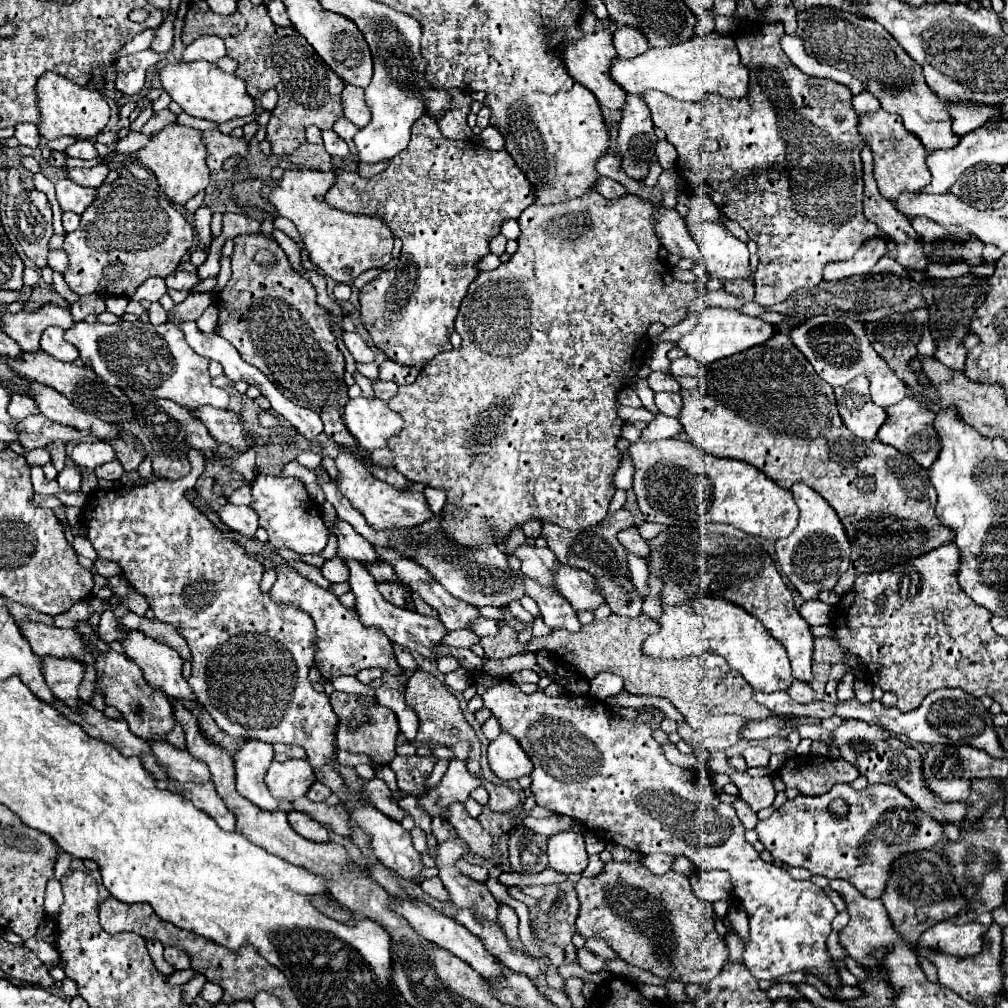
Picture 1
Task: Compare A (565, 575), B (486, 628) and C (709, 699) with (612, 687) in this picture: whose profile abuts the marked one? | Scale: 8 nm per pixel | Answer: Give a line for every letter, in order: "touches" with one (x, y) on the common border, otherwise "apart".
A: apart
B: apart
C: touches (612, 673)

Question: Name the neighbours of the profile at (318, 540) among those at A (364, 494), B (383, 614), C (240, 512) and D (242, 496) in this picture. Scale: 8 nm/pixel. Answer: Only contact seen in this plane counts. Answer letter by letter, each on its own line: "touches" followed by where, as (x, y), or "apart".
A: apart
B: apart
C: touches (257, 515)
D: touches (251, 494)

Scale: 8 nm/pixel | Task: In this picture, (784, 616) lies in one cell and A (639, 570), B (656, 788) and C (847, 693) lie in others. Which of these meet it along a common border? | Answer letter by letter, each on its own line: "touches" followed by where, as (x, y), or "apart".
A: touches (647, 566)
B: apart
C: apart

